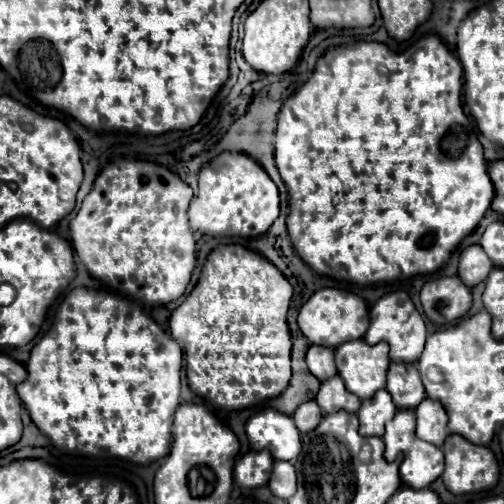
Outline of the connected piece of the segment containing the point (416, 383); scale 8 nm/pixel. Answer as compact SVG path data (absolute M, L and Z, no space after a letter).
M390 363L386 389L398 409L416 409L416 405L426 397L420 373L410 363Z

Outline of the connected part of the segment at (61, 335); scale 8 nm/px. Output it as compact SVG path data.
M76 287L72 289L64 301L58 307L56 313L56 321L52 325L52 329L34 345L30 359L26 363L28 369L28 379L24 383L20 383L16 387L24 407L28 409L34 425L52 439L54 445L68 449L68 451L82 451L88 455L98 455L98 453L110 453L114 457L122 457L122 459L130 459L134 463L152 463L156 459L162 459L168 455L170 449L170 441L172 441L172 417L176 407L180 405L180 369L182 369L182 349L180 345L172 339L172 335L164 333L162 327L148 317L140 305L136 305L134 301L126 299L126 297L118 297L118 295L110 295L106 291L96 291L96 289L86 289L86 287Z

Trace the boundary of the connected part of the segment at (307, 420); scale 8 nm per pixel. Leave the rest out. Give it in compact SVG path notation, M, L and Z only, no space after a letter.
M306 401L306 403L302 403L302 405L294 411L292 419L294 419L296 427L300 429L300 433L308 433L308 431L316 429L316 425L320 423L322 411L320 411L320 407L316 405L316 401Z

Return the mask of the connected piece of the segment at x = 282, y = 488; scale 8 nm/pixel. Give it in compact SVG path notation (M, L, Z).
M276 461L268 487L270 487L270 491L272 491L276 497L280 497L280 499L290 499L292 493L296 491L294 465L288 463L288 461Z

